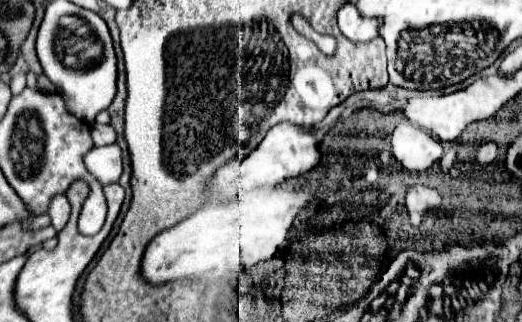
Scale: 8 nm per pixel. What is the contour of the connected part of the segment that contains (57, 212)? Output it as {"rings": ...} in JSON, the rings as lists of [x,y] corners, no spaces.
{"rings":[[[63,193],[55,195],[51,199],[51,203],[49,203],[49,215],[51,215],[51,221],[53,221],[55,229],[61,229],[69,221],[71,205],[69,205],[69,199]]]}

